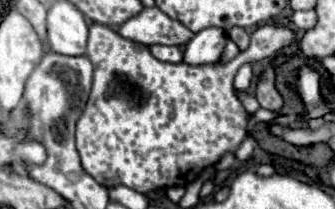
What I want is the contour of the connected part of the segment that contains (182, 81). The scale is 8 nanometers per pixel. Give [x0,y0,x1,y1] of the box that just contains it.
[75,24,295,192]

